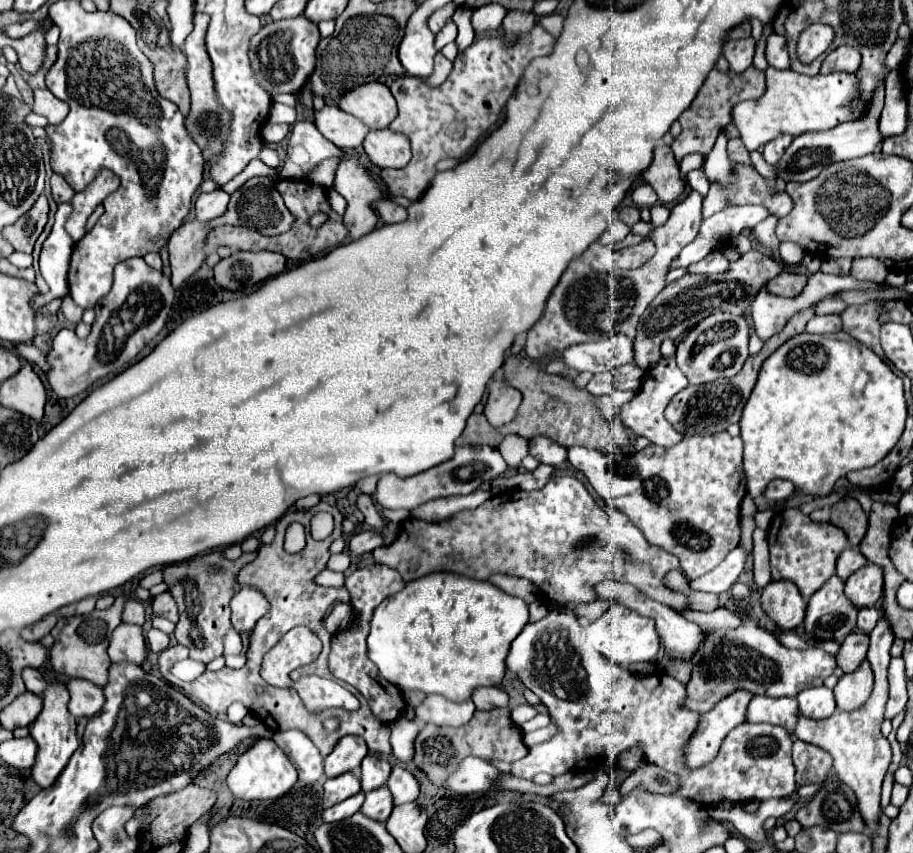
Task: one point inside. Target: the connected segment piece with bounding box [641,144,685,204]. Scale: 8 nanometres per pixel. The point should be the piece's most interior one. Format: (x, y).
(663, 174)

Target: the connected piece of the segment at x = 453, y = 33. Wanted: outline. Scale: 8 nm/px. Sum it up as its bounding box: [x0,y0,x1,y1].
[437,20,457,50]

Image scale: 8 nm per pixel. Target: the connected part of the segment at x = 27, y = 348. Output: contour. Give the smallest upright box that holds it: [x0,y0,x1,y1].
[17,344,49,374]

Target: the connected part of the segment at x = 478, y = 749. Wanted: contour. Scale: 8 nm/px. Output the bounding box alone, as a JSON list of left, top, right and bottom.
[415,708,527,786]

